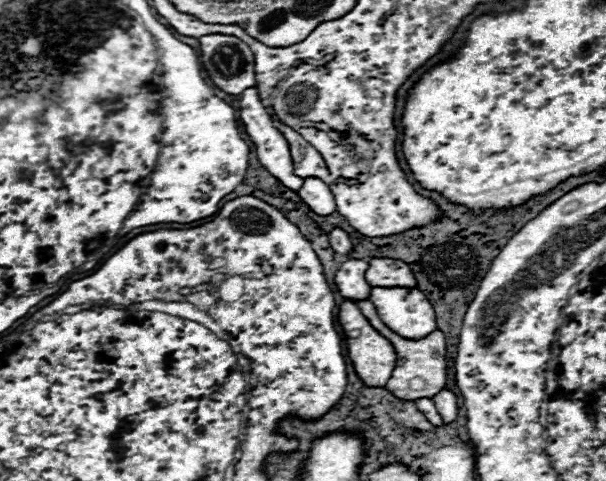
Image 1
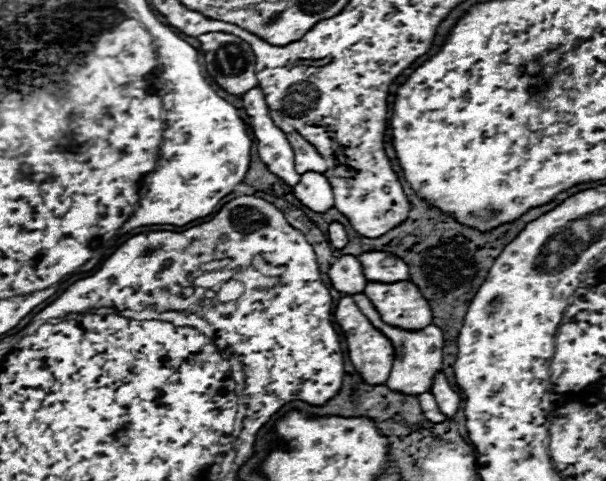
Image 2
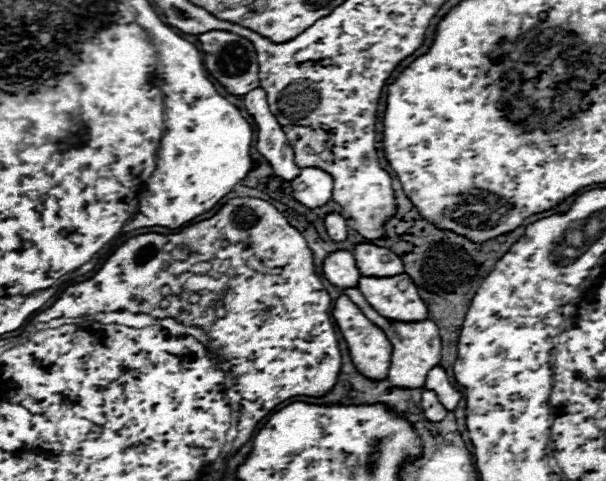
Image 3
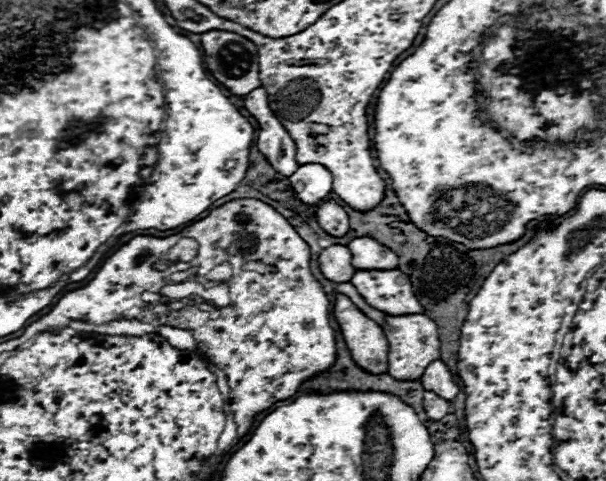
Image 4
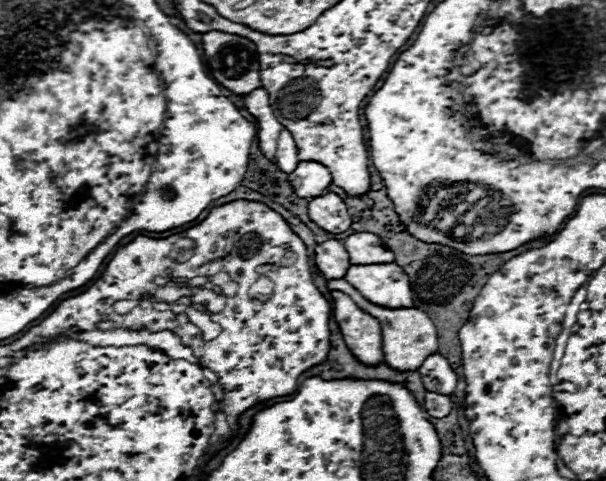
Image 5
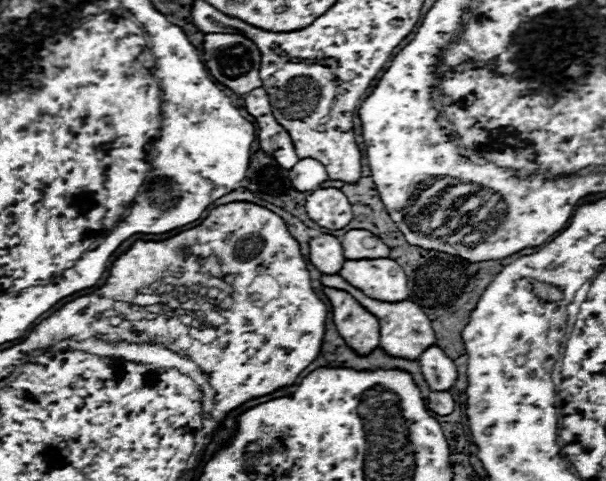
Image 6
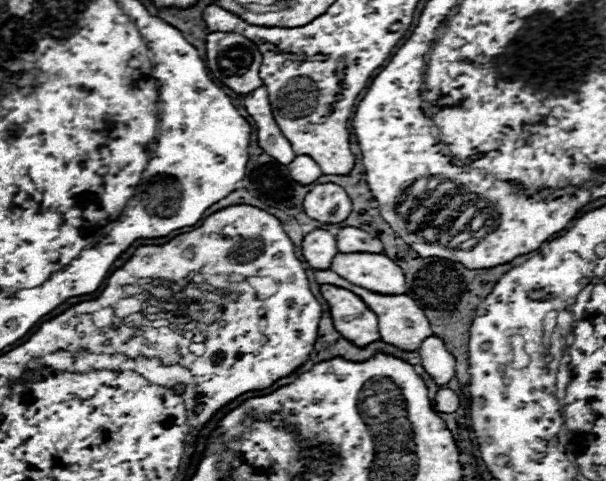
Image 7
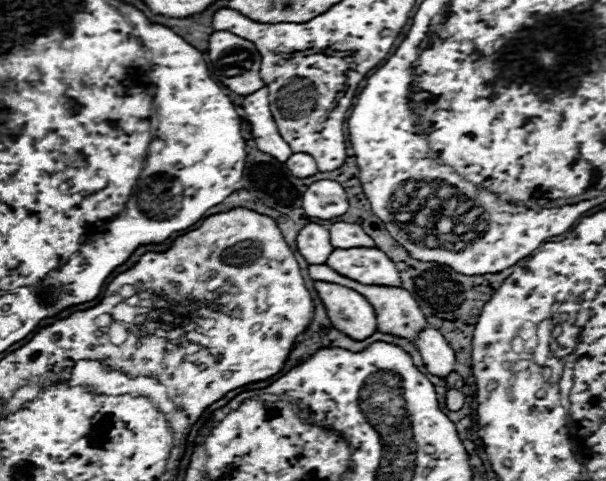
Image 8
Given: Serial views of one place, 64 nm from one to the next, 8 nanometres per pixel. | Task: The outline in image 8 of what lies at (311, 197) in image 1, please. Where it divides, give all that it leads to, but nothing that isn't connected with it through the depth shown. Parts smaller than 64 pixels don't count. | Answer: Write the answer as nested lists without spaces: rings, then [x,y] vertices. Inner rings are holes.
[[[294,152],[294,154],[290,156],[290,160],[286,160],[284,164],[286,164],[286,166],[290,168],[290,172],[294,172],[294,176],[298,176],[298,178],[308,178],[308,176],[314,176],[314,174],[318,172],[318,166],[316,166],[314,158],[312,158],[310,154],[306,154],[306,152]]]

